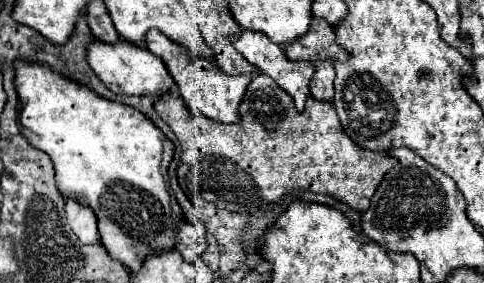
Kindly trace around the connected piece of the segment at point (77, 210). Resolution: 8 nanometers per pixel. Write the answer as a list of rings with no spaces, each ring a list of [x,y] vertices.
[[[65,198],[65,216],[67,216],[67,222],[73,228],[75,236],[83,244],[97,244],[99,242],[97,220],[89,208],[73,202],[73,198]]]

